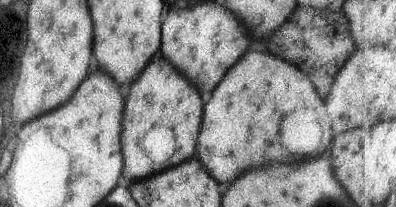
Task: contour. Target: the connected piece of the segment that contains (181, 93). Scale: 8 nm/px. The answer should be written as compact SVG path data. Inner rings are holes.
M164 56L144 68L128 90L124 130L120 138L124 155L122 177L129 181L130 187L134 182L146 180L194 154L196 136L202 124L202 110L204 102L198 88Z

